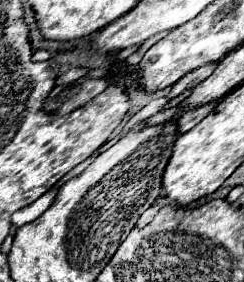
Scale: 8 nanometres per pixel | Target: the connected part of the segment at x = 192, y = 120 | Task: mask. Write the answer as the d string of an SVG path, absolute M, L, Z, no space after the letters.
M211 101L211 103L199 105L199 107L191 109L191 111L185 111L185 113L179 117L179 121L177 121L177 125L179 125L179 133L185 133L185 131L193 129L205 115L211 113L211 109L213 109L215 105L217 105L217 101Z

